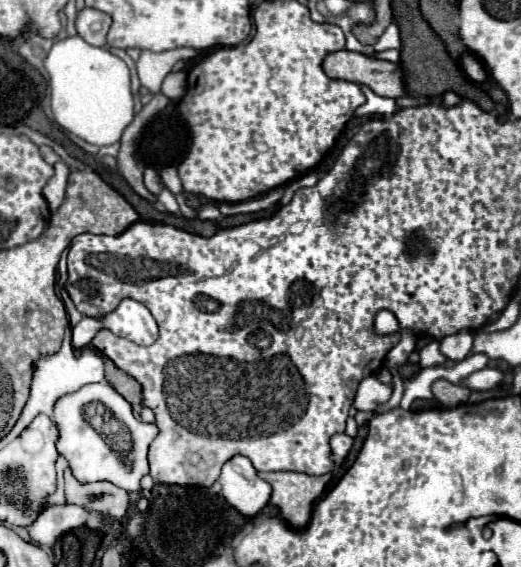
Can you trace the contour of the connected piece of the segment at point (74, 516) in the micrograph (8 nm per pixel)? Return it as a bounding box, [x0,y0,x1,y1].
[29,504,105,546]

